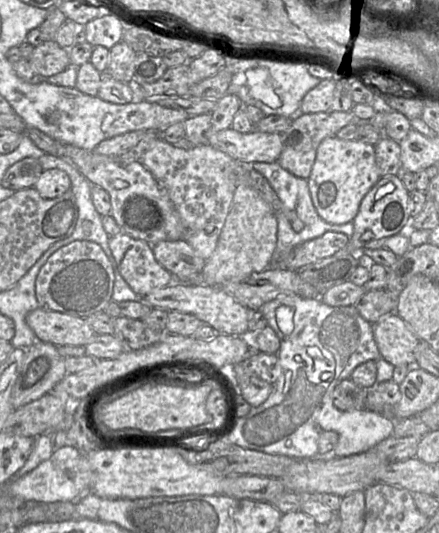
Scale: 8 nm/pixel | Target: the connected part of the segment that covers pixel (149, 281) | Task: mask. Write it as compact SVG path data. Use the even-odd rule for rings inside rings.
M121 232L110 237L109 247L121 276L136 294L145 296L172 282L174 276L155 259L146 241Z

